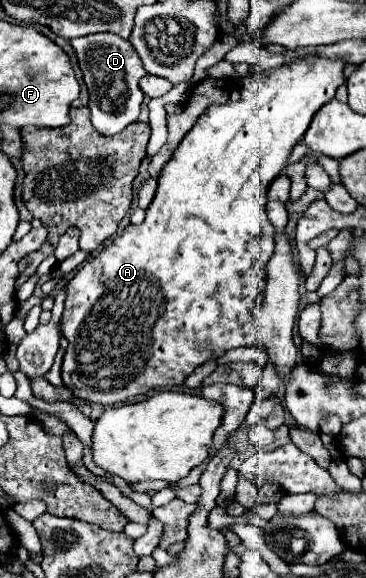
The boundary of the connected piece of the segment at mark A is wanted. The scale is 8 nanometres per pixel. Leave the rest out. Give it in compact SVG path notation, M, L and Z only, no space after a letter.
M305 55L297 61L283 63L275 69L257 71L257 73L245 77L241 83L241 97L235 103L225 103L225 105L213 103L199 115L193 129L189 129L185 133L185 137L173 151L171 159L163 165L163 169L157 177L157 193L145 211L145 221L141 225L129 223L125 227L125 231L113 239L111 245L107 245L105 249L95 253L91 259L87 259L77 269L77 273L65 283L67 297L65 297L65 311L61 317L61 331L67 337L69 347L63 357L61 375L63 375L65 387L73 393L73 397L83 399L87 403L101 403L101 405L123 403L137 395L145 395L153 389L171 389L171 387L183 385L185 377L191 375L199 365L221 357L229 349L261 347L261 341L253 331L253 311L255 311L255 299L259 297L259 293L265 285L265 263L269 261L269 257L273 253L273 235L275 235L275 229L269 223L267 209L265 209L267 189L269 189L271 181L275 177L279 177L283 173L283 169L287 167L289 155L291 155L295 143L301 141L301 137L305 135L313 115L325 103L329 103L335 97L337 87L345 83L343 69L345 69L345 61L339 57L323 57L323 55L307 57Z

